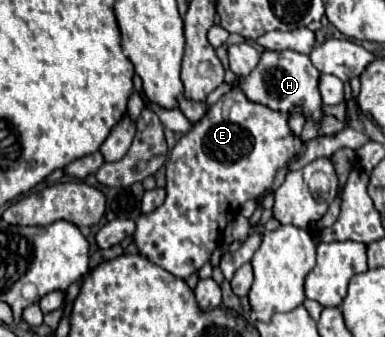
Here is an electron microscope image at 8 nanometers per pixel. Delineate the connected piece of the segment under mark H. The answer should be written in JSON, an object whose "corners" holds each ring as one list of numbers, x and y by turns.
{"corners":[[263,51,259,65,247,77,241,77,243,93,249,101,263,103,275,111,291,113,293,107,303,107,305,117,321,123,321,95,319,95,319,71,313,67,311,59,297,51]]}

